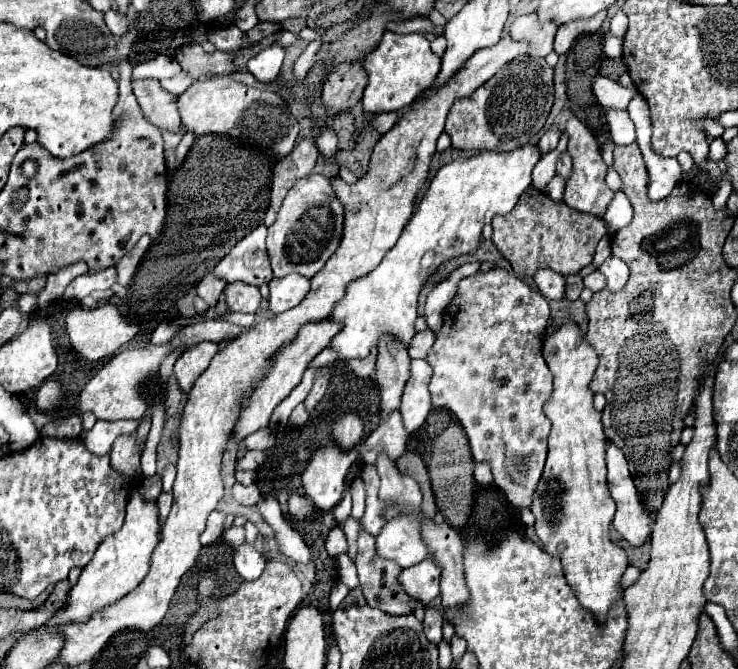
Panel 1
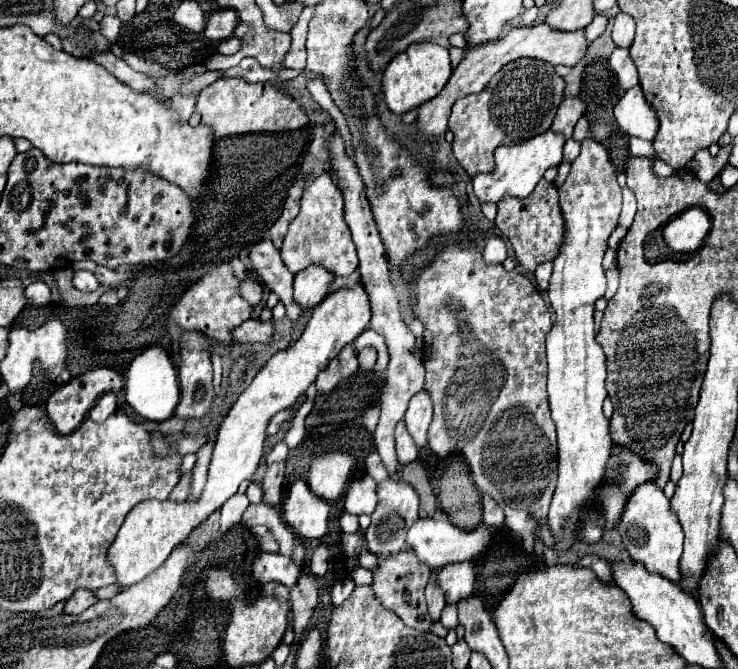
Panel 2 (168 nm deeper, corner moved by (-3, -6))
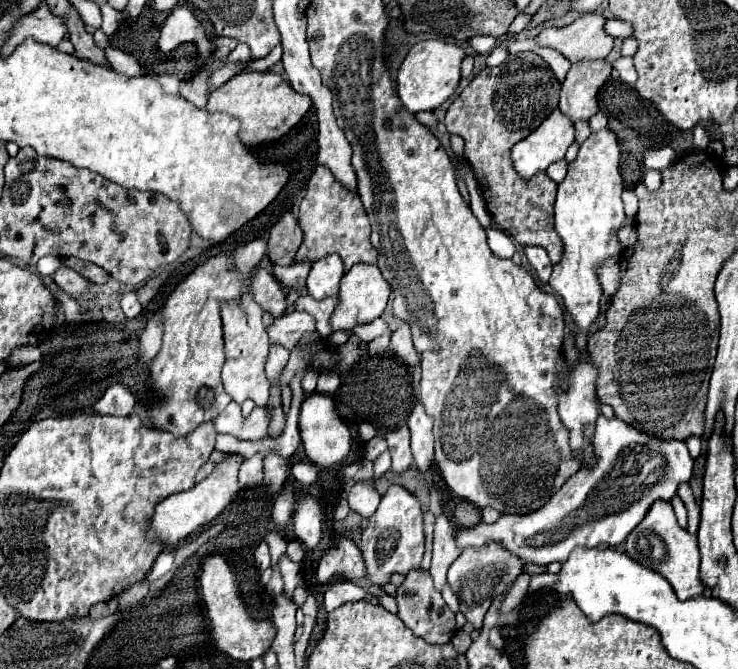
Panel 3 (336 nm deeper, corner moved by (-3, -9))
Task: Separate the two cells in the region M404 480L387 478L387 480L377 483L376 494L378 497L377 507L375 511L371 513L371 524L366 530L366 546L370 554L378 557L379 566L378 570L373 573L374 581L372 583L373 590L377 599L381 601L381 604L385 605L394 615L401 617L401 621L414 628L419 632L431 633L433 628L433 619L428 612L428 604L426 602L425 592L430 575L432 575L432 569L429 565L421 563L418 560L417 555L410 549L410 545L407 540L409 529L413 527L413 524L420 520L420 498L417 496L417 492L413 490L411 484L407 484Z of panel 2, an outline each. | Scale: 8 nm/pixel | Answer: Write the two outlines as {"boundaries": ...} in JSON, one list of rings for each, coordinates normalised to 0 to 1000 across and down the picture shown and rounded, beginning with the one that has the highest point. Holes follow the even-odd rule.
{"boundaries":[[[[524,714],[511,722],[509,738],[512,743],[511,758],[503,767],[503,783],[496,792],[496,816],[501,828],[508,833],[526,834],[541,828],[541,825],[556,824],[551,807],[554,791],[569,777],[569,744],[560,732],[557,723],[547,717]]],[[[558,822],[541,825],[526,834],[512,833],[512,852],[505,857],[505,882],[516,903],[522,904],[534,919],[543,922],[543,928],[568,945],[584,946],[587,925],[580,915],[576,885],[585,851],[581,845],[570,842]]]]}

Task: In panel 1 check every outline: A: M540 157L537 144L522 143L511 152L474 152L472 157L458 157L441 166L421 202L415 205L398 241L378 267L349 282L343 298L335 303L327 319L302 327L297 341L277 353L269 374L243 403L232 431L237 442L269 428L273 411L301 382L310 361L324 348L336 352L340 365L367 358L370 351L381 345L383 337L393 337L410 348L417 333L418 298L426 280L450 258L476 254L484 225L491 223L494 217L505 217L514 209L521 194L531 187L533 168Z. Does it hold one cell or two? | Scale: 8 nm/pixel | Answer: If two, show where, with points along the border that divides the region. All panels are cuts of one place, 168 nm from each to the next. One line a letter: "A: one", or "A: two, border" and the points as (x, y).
A: two, border (326, 320), (333, 321), (339, 326), (337, 332), (329, 340), (328, 346)

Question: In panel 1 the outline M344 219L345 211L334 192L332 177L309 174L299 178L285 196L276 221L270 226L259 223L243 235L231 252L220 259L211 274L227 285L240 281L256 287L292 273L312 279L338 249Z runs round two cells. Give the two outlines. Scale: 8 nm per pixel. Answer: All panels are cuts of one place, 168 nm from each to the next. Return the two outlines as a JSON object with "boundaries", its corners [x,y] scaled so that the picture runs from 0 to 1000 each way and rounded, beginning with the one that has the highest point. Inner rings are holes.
{"boundaries":[[[[419,260],[405,266],[386,293],[374,330],[362,338],[359,365],[369,414],[401,408],[423,417],[458,372],[466,327],[467,315],[453,287],[450,265]]],[[[351,333],[324,357],[313,377],[298,387],[286,404],[289,414],[302,419],[308,426],[324,420],[347,429],[364,425],[370,414],[359,365],[360,354],[362,338]]]]}

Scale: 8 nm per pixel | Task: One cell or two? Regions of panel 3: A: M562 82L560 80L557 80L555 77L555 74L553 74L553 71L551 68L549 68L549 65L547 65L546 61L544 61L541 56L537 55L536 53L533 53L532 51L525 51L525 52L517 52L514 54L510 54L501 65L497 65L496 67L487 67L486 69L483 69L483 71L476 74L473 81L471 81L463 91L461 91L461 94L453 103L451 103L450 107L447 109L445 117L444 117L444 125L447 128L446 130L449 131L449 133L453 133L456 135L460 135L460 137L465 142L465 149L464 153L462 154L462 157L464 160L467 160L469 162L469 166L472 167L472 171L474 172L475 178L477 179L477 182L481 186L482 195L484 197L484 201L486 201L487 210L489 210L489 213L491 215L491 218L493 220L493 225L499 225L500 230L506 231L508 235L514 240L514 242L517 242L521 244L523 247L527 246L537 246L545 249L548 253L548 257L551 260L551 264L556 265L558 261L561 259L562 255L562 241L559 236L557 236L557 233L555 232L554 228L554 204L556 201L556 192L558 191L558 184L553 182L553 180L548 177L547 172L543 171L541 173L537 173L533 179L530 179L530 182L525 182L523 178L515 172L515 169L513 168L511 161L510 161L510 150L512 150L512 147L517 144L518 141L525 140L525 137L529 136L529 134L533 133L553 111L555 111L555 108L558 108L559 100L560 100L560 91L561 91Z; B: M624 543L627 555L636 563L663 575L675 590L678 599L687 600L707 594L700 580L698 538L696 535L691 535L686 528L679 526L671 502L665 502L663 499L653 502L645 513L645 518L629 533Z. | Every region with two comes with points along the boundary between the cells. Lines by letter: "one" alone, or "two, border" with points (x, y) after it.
A: one
B: one

